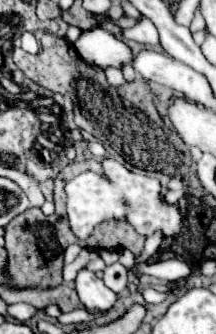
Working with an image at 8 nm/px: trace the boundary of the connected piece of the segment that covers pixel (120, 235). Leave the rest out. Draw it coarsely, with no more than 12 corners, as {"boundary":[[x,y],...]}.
{"boundary":[[109,219],[95,229],[93,247],[129,249],[141,255],[147,237],[127,219]]}

